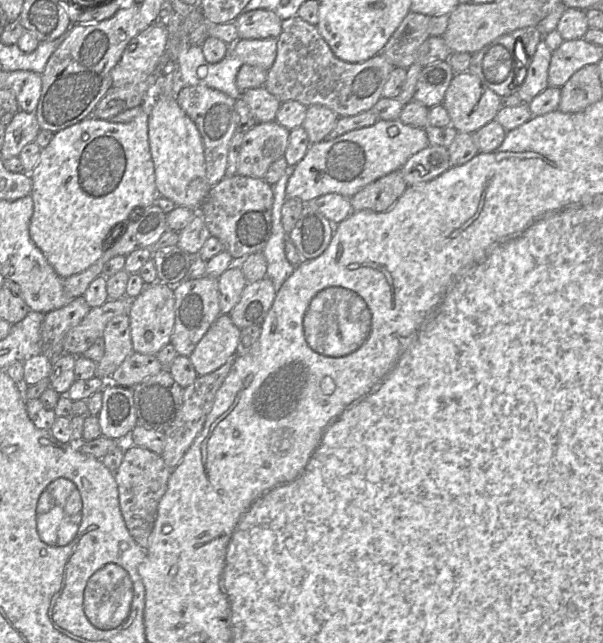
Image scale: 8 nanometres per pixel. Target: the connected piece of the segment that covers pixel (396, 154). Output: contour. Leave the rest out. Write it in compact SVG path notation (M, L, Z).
M379 119L371 126L349 131L333 140L311 144L287 182L286 197L303 203L325 194L351 198L369 183L400 170L412 155L427 146L426 129L407 125L399 119Z

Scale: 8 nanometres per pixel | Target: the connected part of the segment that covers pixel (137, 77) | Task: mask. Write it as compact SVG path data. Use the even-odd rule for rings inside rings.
M158 22L153 23L131 39L125 48L120 61L110 72L112 87L122 87L132 82L140 82L151 75L156 69L160 58L167 50L167 40L167 27Z

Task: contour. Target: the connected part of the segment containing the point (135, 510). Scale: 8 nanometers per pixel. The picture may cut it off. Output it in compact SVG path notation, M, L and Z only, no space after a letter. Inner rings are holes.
M124 444L124 457L119 468L114 472L118 487L119 506L125 525L134 541L144 550L149 544L158 504L163 497L172 469L164 462L161 455L136 445Z

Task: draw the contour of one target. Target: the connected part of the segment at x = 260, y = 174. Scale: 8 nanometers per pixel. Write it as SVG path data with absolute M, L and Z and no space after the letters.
M275 120L257 123L246 131L238 156L237 175L264 179L270 165L284 157L289 133Z

